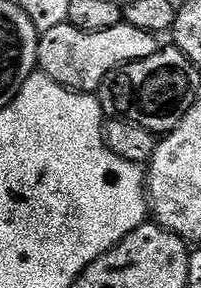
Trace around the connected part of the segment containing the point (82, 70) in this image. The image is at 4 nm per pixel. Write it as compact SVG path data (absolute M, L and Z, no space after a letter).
M66 23L41 33L38 45L38 68L46 77L52 77L66 89L80 93L95 93L114 69L129 61L145 59L161 47L156 34L150 29L138 29L130 23L120 23L108 29L81 29Z

